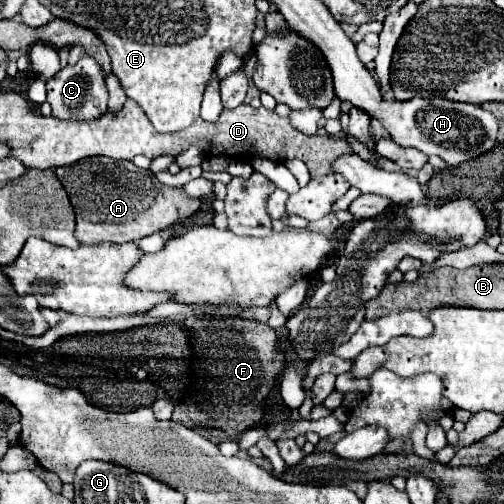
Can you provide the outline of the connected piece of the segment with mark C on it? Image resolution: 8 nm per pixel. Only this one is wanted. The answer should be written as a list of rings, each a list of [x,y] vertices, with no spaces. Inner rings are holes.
[[[84,54],[76,66],[62,68],[54,78],[46,82],[48,104],[52,106],[52,116],[60,120],[96,120],[106,114],[108,90],[104,84],[102,68],[94,58]]]

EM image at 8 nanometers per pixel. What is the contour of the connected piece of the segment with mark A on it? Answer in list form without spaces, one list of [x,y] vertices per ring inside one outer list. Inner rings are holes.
[[[96,156],[56,168],[54,172],[76,212],[76,240],[80,244],[136,242],[192,216],[200,208],[200,200],[184,194],[184,188],[160,184],[150,170],[142,170],[130,160]]]

